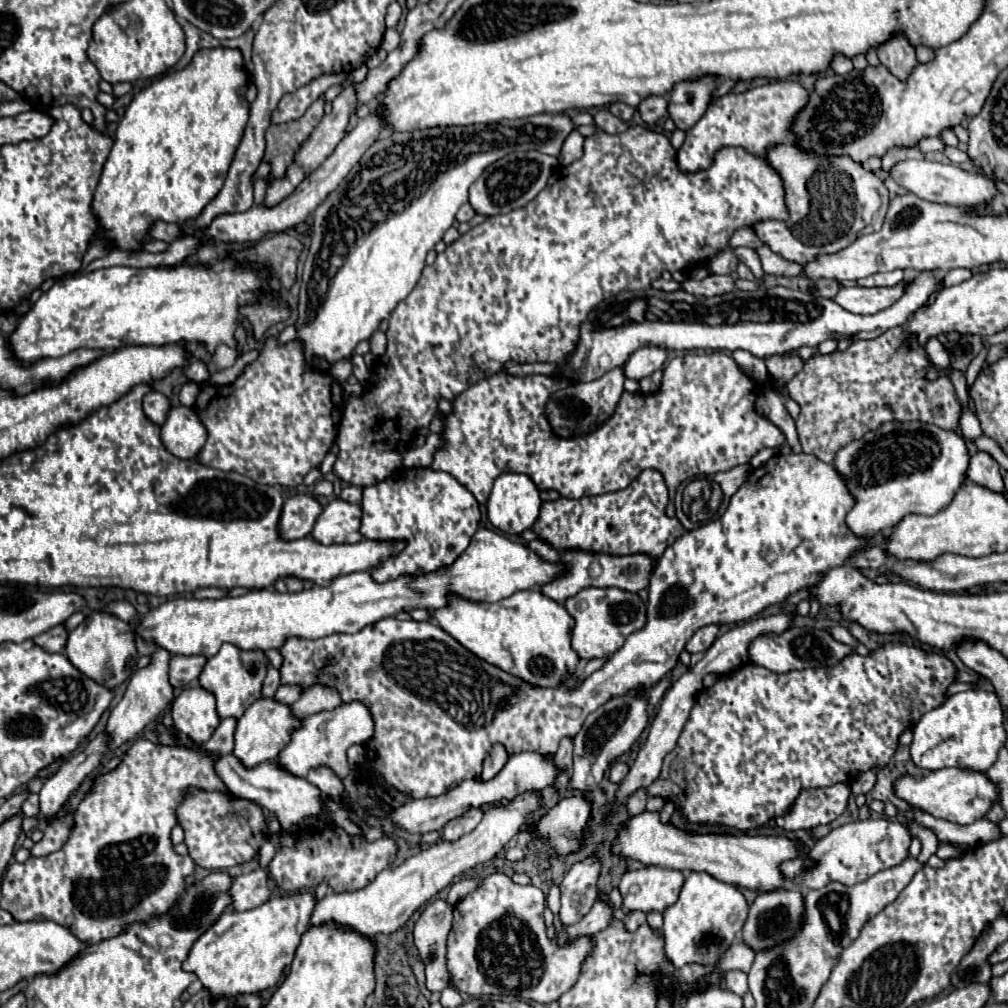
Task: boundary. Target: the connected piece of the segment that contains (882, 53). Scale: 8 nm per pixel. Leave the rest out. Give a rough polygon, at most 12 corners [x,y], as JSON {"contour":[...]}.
{"contour":[[904,33],[876,47],[880,63],[906,79],[918,63]]}

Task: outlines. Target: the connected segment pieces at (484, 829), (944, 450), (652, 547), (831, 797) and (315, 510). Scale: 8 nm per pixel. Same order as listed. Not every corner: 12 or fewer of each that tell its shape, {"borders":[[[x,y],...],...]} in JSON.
{"borders":[[[538,791],[492,805],[478,827],[328,893],[310,925],[398,931],[454,877],[486,863],[542,807]],[[884,423],[838,451],[856,535],[950,505],[966,441]],[[656,469],[626,489],[544,501],[554,549],[648,555],[680,535]],[[848,783],[802,789],[776,825],[786,831],[828,825],[840,817]],[[312,495],[284,503],[280,535],[288,541],[310,535],[322,505]]]}

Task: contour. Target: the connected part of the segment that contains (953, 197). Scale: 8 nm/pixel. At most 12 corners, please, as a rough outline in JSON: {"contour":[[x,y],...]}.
{"contour":[[932,161],[890,175],[920,199],[956,207],[992,203],[996,181]]}

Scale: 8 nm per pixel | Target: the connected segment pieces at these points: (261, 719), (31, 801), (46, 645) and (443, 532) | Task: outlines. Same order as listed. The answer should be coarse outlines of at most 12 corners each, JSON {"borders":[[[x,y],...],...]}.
{"borders":[[[258,699],[238,719],[234,755],[276,759],[300,727],[290,705]],[[30,793],[24,801],[22,811],[26,817],[36,817],[40,813],[38,795]],[[56,625],[34,637],[48,653],[64,653],[66,627]],[[450,473],[364,487],[362,537],[406,541],[374,579],[454,563],[480,523]]]}

